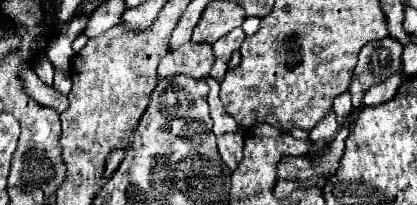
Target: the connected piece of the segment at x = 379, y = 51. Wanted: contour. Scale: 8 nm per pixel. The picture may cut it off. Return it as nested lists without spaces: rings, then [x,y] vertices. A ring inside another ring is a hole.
[[[381,38],[377,42],[367,42],[361,48],[353,78],[349,84],[349,94],[353,98],[353,108],[361,110],[363,94],[369,86],[383,82],[391,72],[401,70],[401,42],[395,38]]]

